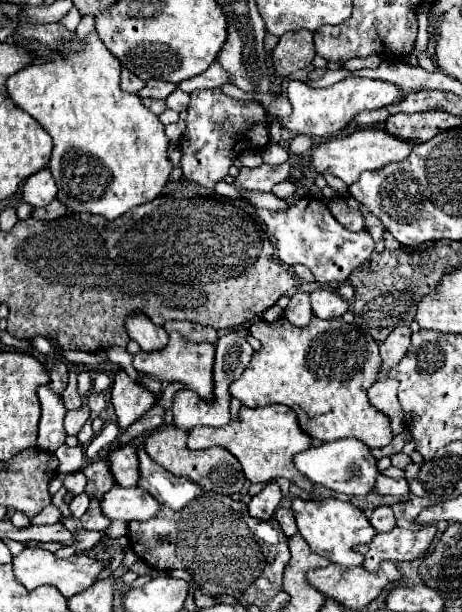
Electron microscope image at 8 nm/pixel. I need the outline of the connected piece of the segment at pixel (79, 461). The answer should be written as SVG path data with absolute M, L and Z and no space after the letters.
M62 445L54 455L60 459L60 473L64 473L64 475L72 473L72 471L80 471L80 467L84 465L84 451L80 445L76 445L76 447Z

